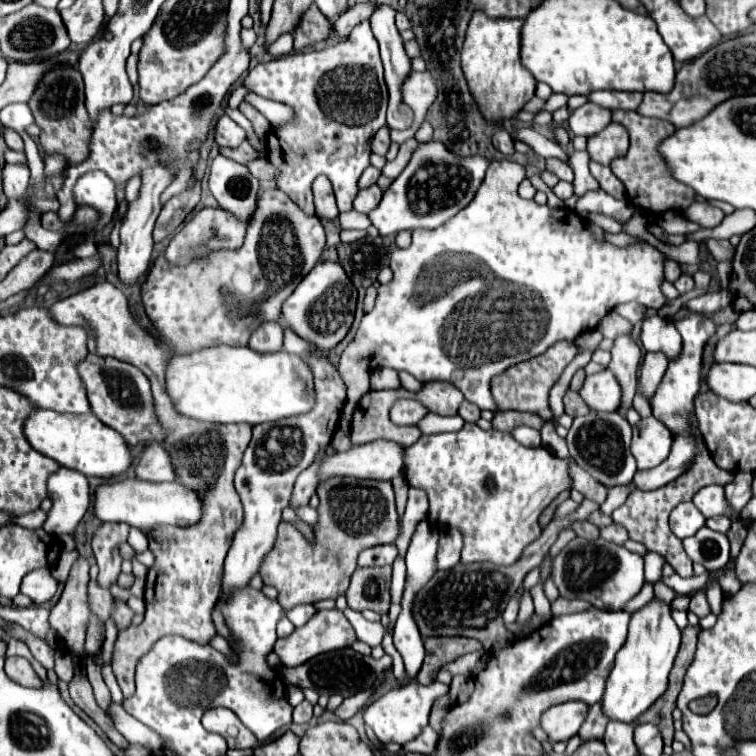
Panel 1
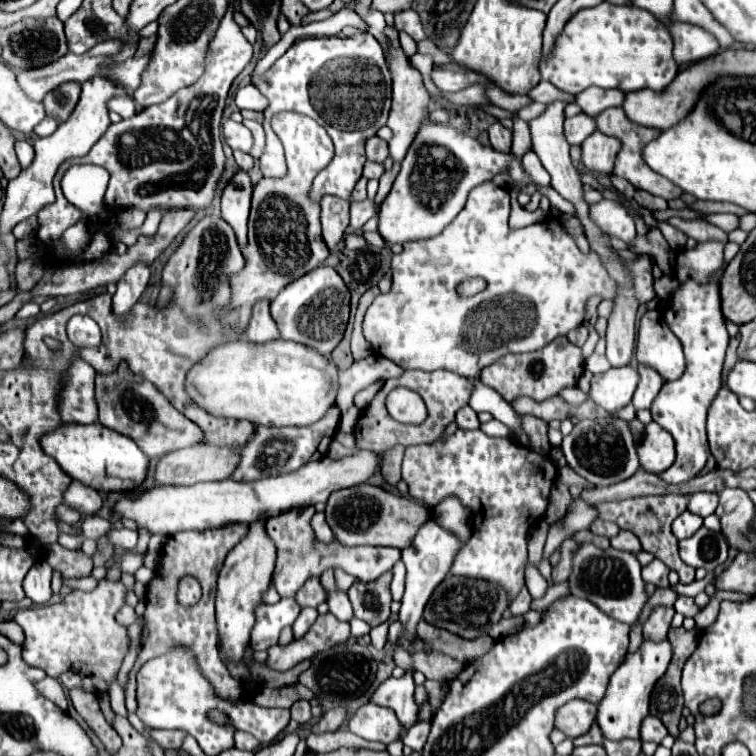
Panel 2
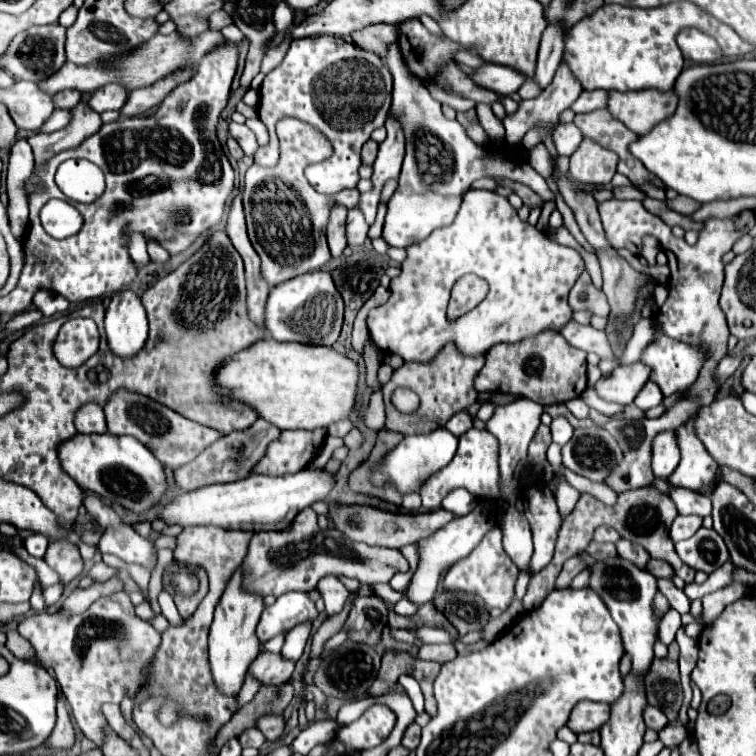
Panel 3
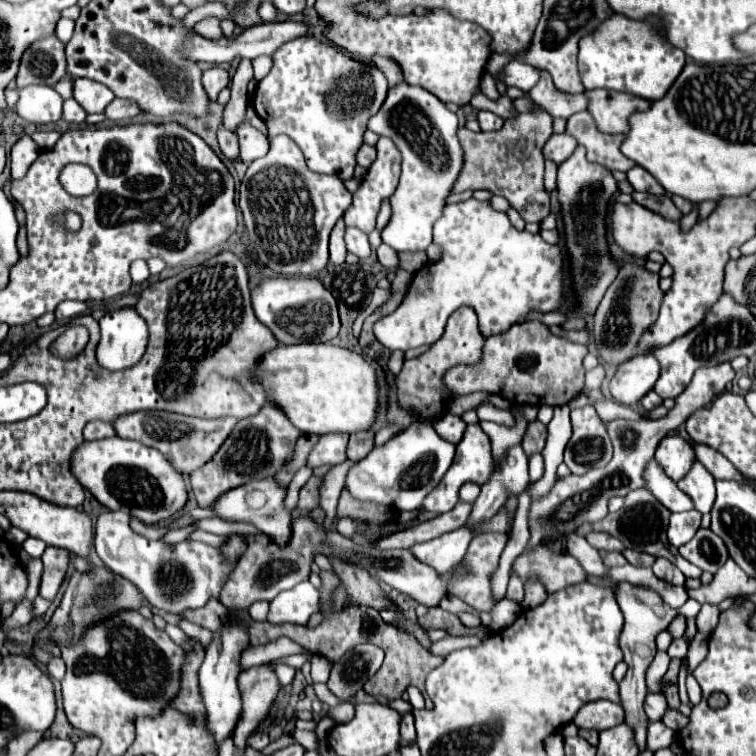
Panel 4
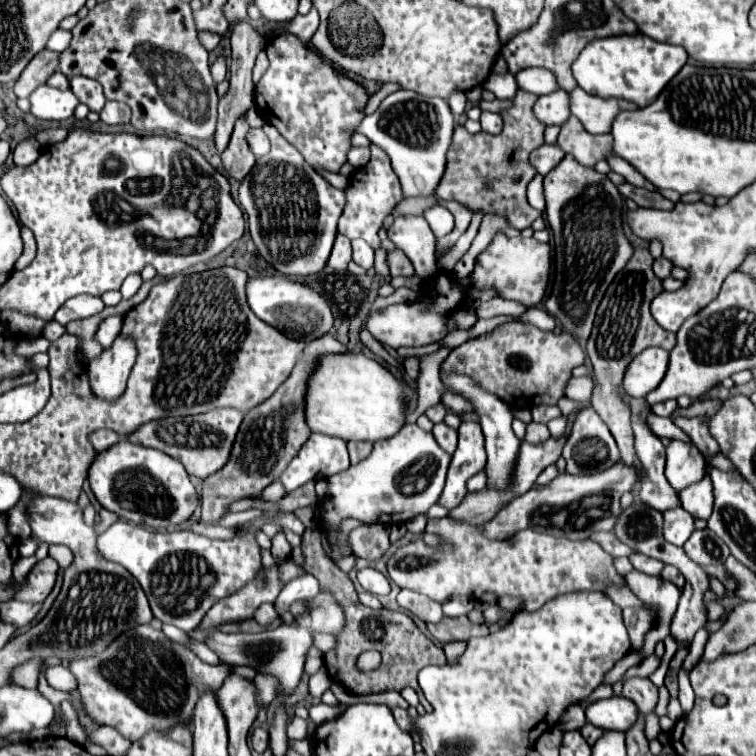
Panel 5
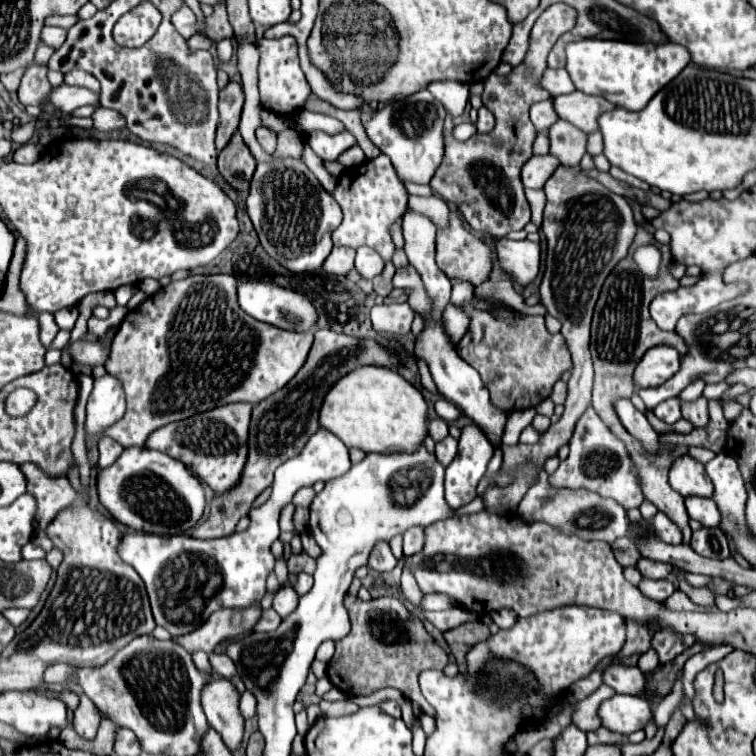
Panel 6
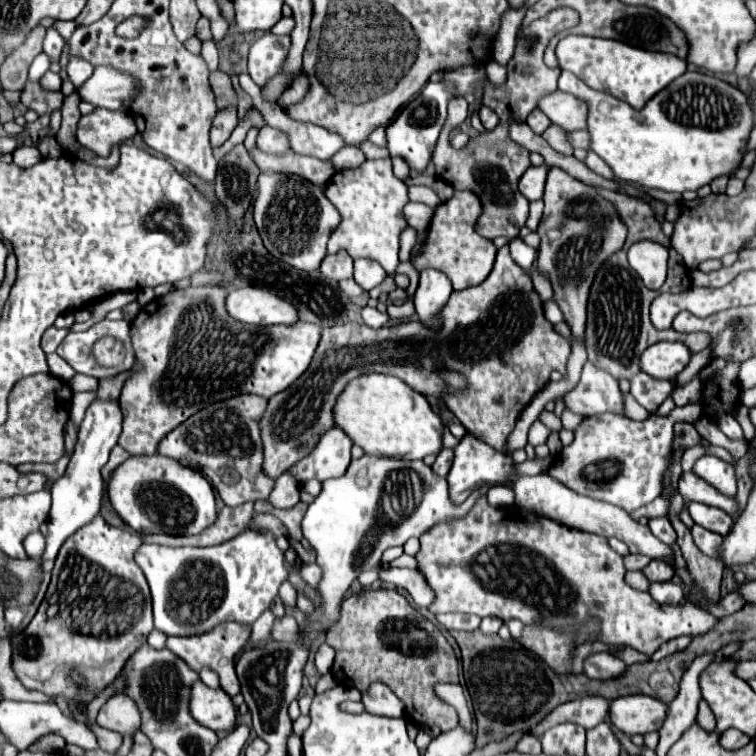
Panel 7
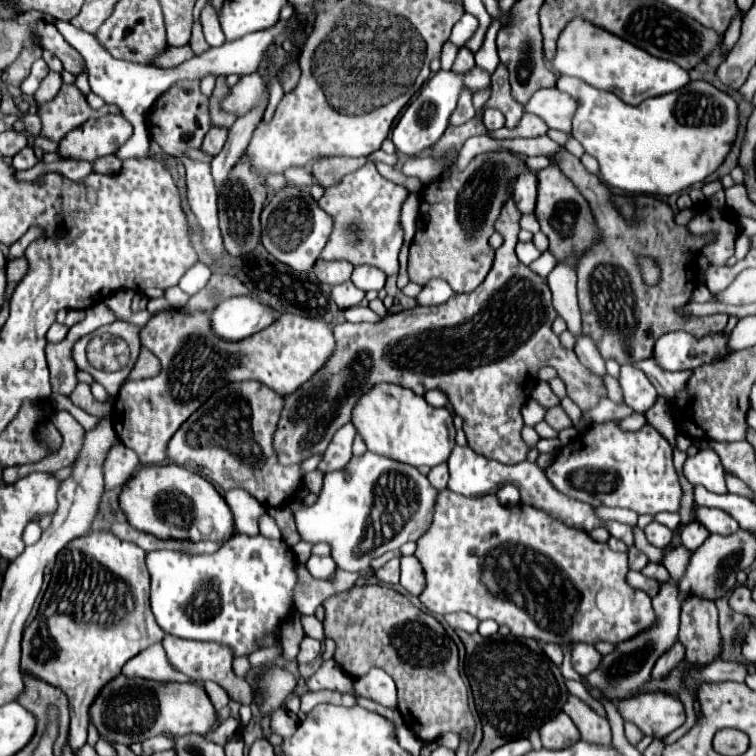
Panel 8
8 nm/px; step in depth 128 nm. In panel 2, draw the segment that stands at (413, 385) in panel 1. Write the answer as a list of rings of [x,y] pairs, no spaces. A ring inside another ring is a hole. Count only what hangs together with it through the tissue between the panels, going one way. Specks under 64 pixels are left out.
[[[368,356],[364,360],[354,362],[348,370],[340,370],[340,388],[338,388],[338,408],[344,414],[352,406],[352,398],[358,390],[364,390],[372,382],[384,378],[398,378],[402,368],[382,356]]]

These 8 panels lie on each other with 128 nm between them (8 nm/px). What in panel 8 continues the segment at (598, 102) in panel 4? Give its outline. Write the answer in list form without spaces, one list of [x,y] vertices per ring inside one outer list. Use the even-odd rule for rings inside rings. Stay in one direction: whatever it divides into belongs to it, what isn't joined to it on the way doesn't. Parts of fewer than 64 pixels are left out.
[[[544,88],[544,90],[538,90],[530,98],[530,102],[524,106],[524,110],[528,114],[542,118],[548,124],[548,128],[570,132],[576,102],[572,96],[566,96],[558,88]]]

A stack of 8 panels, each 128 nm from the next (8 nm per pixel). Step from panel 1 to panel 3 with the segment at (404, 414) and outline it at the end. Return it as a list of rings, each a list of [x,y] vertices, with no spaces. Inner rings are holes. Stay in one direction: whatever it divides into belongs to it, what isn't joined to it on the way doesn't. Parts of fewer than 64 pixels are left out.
[[[398,388],[392,396],[392,402],[394,402],[395,408],[402,413],[414,412],[420,403],[418,396],[406,388]]]

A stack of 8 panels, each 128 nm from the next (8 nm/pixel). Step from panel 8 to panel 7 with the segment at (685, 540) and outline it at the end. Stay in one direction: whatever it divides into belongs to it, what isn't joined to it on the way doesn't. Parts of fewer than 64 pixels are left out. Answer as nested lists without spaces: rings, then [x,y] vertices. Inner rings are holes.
[[[698,524],[692,526],[692,538],[694,538],[694,544],[698,546],[698,550],[704,552],[706,556],[714,556],[716,548],[722,542],[722,536],[718,536],[718,534],[714,534],[714,532],[698,526]]]

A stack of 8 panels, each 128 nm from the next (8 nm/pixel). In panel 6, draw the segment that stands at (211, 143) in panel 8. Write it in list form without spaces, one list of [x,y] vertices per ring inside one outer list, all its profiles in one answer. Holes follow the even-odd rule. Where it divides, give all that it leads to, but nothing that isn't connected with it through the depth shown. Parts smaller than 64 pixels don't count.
[[[230,82],[220,92],[220,104],[218,104],[220,122],[218,122],[218,130],[216,130],[216,150],[222,150],[230,142],[232,134],[238,130],[242,104],[244,104],[242,86],[236,82]]]

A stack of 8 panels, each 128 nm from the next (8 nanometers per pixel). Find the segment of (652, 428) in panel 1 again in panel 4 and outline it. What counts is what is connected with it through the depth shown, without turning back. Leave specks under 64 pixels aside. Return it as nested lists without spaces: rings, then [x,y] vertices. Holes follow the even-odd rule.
[[[666,436],[656,450],[656,462],[664,468],[664,472],[674,480],[682,480],[682,476],[686,476],[686,472],[690,472],[692,464],[696,462],[694,456],[694,446],[680,438],[680,436]]]

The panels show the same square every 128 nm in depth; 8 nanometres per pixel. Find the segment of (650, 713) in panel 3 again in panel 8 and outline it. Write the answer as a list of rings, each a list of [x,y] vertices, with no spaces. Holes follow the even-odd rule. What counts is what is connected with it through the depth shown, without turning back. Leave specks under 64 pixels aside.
[[[570,644],[570,658],[572,658],[572,668],[580,674],[586,676],[588,672],[592,672],[598,662],[600,662],[600,654],[594,650],[592,644]]]

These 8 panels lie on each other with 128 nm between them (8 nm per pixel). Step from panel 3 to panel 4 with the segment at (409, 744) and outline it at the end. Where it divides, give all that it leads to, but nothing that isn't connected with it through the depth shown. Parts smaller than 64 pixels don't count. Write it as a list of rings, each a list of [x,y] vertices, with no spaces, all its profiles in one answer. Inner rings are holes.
[[[406,712],[406,714],[402,714],[402,722],[400,722],[400,736],[402,736],[402,740],[414,740],[414,738],[416,738],[412,712]]]

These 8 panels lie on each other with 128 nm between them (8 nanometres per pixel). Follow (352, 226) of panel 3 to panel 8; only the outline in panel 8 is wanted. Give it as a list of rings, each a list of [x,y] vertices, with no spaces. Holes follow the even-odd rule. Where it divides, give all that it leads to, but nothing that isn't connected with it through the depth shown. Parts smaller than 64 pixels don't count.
[[[358,266],[352,272],[352,282],[362,290],[382,290],[386,282],[386,274],[374,266]]]

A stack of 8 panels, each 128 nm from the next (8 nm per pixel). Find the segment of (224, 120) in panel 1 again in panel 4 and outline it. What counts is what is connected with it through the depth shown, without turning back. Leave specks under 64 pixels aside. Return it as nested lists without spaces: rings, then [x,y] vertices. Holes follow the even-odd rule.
[[[244,122],[244,124],[238,126],[236,136],[240,140],[240,156],[242,156],[242,160],[246,164],[250,164],[256,158],[266,156],[266,152],[268,152],[268,138],[260,130],[256,130],[248,122]]]

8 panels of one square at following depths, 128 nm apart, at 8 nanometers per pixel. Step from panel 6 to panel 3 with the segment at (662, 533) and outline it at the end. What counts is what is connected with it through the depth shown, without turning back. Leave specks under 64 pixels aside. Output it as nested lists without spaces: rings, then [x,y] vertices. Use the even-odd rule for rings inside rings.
[[[676,516],[672,526],[670,526],[670,538],[676,544],[680,540],[686,540],[686,538],[694,536],[700,526],[702,526],[700,516]]]

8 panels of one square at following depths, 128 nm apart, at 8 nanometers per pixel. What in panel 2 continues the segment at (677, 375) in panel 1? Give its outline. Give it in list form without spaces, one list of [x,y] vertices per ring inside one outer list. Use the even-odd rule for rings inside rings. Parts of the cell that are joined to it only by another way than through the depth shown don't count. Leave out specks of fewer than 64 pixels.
[[[708,240],[698,244],[696,248],[688,250],[678,250],[676,252],[676,280],[680,282],[678,290],[670,296],[670,304],[664,310],[666,316],[666,324],[670,324],[670,330],[678,336],[678,340],[682,342],[688,368],[684,376],[680,380],[665,382],[652,402],[652,418],[654,422],[658,422],[664,430],[668,430],[674,440],[676,440],[676,462],[660,474],[660,478],[668,484],[680,484],[680,482],[688,482],[696,476],[704,476],[710,470],[716,468],[716,460],[710,454],[708,448],[708,440],[706,440],[706,412],[710,408],[710,404],[714,402],[714,396],[718,394],[718,390],[722,388],[722,364],[724,364],[724,354],[728,348],[730,336],[726,328],[726,320],[724,314],[720,310],[720,290],[718,290],[718,282],[714,280],[714,274],[722,268],[722,260],[724,260],[724,246],[726,242],[720,240]]]

